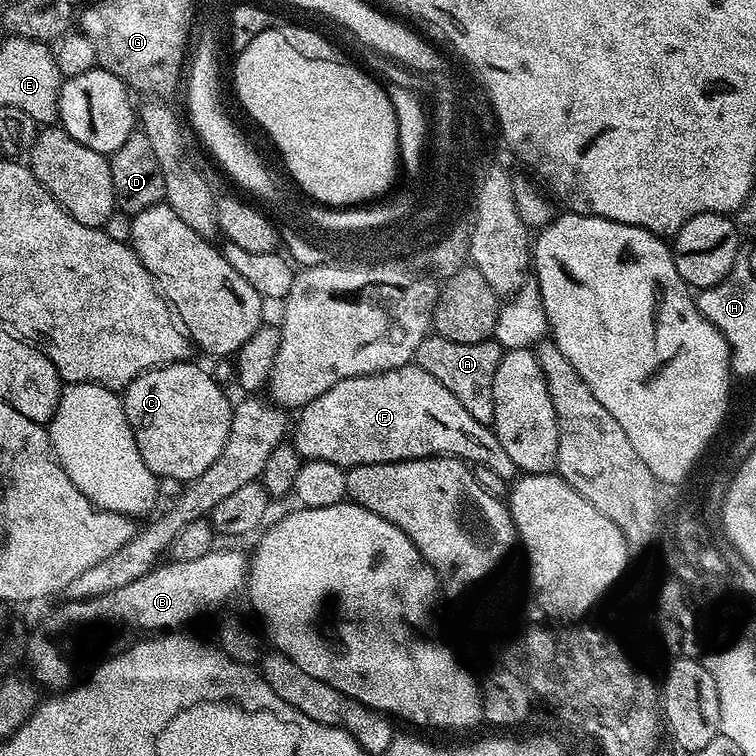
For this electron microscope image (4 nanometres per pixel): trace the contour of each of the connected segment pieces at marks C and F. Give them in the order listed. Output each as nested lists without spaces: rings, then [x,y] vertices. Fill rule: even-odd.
[[[177,362],[165,364],[163,368],[149,368],[137,380],[133,380],[123,389],[122,399],[124,413],[132,427],[134,438],[138,442],[138,450],[142,454],[142,462],[157,478],[164,476],[168,480],[184,480],[191,482],[199,478],[206,470],[210,470],[214,458],[222,454],[222,446],[226,446],[226,434],[230,434],[233,401],[228,401],[220,384],[208,372],[203,372],[193,362]]]
[[[417,364],[392,368],[390,371],[377,372],[374,375],[343,379],[342,382],[335,383],[326,394],[304,405],[297,416],[299,416],[299,424],[297,427],[296,425],[293,427],[292,445],[303,459],[324,460],[334,462],[336,465],[343,468],[349,468],[354,465],[390,464],[394,461],[419,460],[422,457],[428,456],[453,456],[467,463],[493,470],[498,477],[509,482],[517,479],[520,474],[518,467],[511,461],[510,454],[506,453],[501,442],[498,441],[495,431],[489,425],[480,423],[476,418],[471,417],[471,415],[463,409],[462,402],[459,402],[458,398],[455,398],[454,394],[446,389],[446,386],[442,386],[432,374],[428,374]]]

